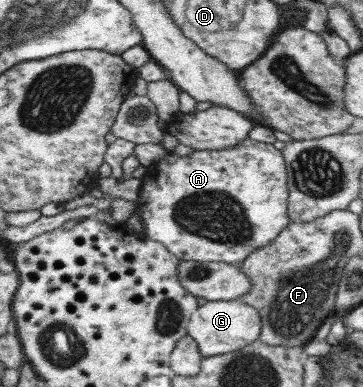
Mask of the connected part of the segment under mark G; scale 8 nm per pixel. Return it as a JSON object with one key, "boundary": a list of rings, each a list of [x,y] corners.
{"boundary":[[[238,299],[206,301],[190,315],[186,334],[196,344],[202,357],[222,355],[244,347],[258,338],[260,318],[257,311]]]}

